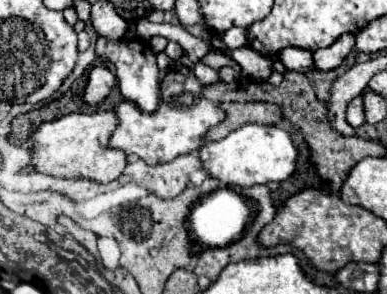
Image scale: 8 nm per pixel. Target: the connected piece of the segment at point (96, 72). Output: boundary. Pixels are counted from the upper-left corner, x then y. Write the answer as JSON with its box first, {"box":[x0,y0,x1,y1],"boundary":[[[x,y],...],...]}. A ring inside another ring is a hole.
{"box":[83,67,115,105],"boundary":[[[93,67],[83,99],[89,105],[97,105],[105,100],[113,85],[115,85],[115,75],[107,67]]]}

